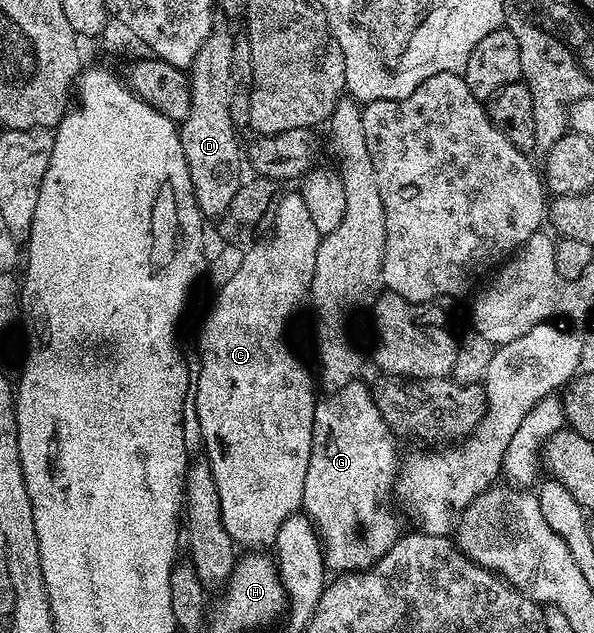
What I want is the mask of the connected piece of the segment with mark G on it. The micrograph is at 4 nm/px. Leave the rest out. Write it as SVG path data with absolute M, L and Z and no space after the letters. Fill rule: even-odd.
M353 380L346 384L340 390L333 390L324 398L321 397L316 403L316 411L314 412L314 432L312 433L312 451L310 452L310 464L306 472L306 484L304 485L304 501L302 503L303 513L307 514L312 525L315 526L317 534L320 535L320 545L324 551L324 564L329 571L335 572L337 575L363 570L369 566L373 566L382 556L386 556L386 552L390 552L390 548L395 545L397 539L401 537L402 530L396 527L396 522L392 519L392 514L383 506L383 502L390 498L394 490L394 483L398 473L398 457L396 458L396 446L392 443L394 439L393 427L386 424L386 420L382 416L382 412L378 412L376 407L376 399L373 391L368 390L360 383L360 380Z

